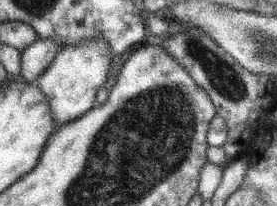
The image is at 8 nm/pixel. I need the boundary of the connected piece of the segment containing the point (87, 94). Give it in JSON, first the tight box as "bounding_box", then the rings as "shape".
{"bounding_box":[35,37,113,128],"shape":[[[93,37],[91,41],[85,39],[79,45],[65,45],[61,51],[57,51],[55,59],[35,82],[43,91],[43,95],[47,97],[52,121],[58,128],[79,120],[79,117],[97,105],[95,95],[107,81],[107,73],[109,73],[113,57],[111,47],[101,37]]]}

